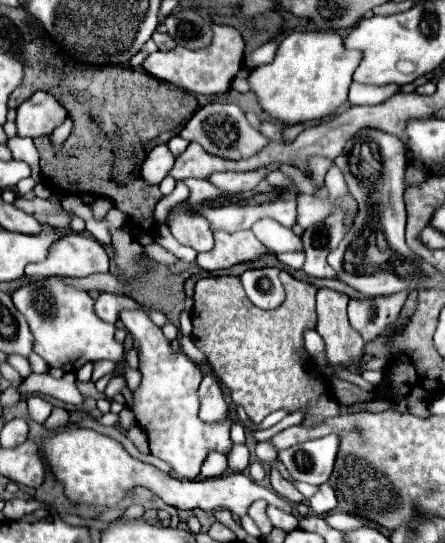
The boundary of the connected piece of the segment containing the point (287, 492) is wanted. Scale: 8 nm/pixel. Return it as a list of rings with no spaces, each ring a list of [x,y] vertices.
[[[271,470],[271,486],[273,486],[273,490],[275,490],[281,498],[285,498],[285,500],[289,500],[289,502],[293,502],[293,504],[299,504],[299,502],[305,500],[303,494],[301,494],[299,490],[295,490],[293,484],[291,484],[289,480],[285,480],[277,470]]]

